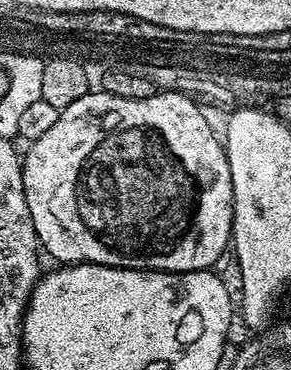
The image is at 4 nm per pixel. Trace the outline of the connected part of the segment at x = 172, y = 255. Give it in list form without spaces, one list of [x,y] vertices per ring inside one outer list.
[[[89,91],[82,98],[78,98],[78,102],[70,102],[70,106],[60,109],[60,117],[54,122],[54,126],[50,126],[50,130],[46,130],[46,134],[42,134],[42,138],[31,141],[32,148],[22,156],[22,186],[26,194],[26,206],[30,210],[30,218],[34,222],[34,230],[36,231],[36,239],[39,247],[45,253],[56,259],[61,265],[66,264],[105,264],[106,266],[114,266],[115,268],[147,268],[153,272],[203,272],[213,267],[212,263],[223,254],[229,251],[230,241],[232,238],[232,179],[230,178],[230,166],[228,165],[228,155],[224,153],[224,145],[218,132],[208,125],[208,120],[204,117],[204,112],[195,104],[197,102],[191,95],[183,92],[158,91],[153,96],[146,98],[122,98],[114,94],[106,92]]]

